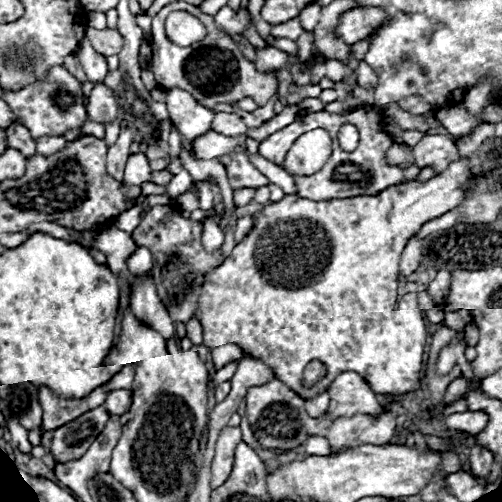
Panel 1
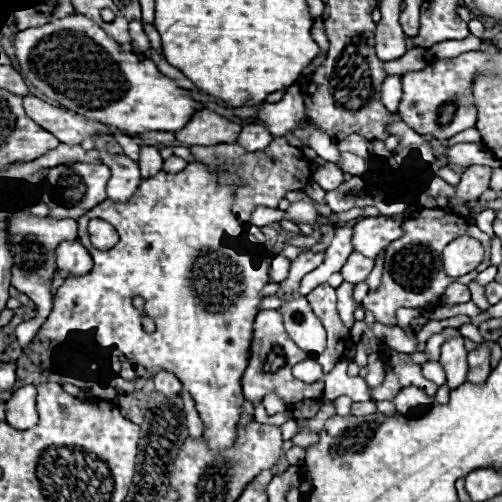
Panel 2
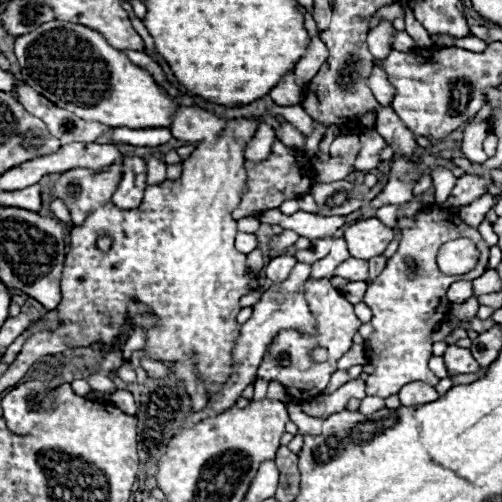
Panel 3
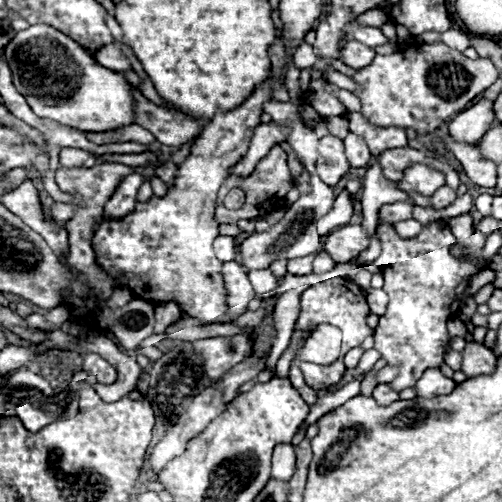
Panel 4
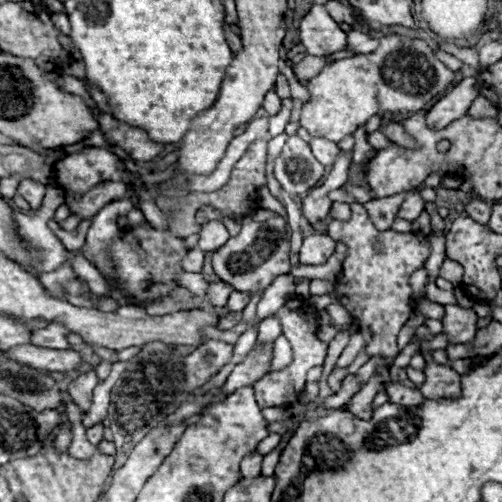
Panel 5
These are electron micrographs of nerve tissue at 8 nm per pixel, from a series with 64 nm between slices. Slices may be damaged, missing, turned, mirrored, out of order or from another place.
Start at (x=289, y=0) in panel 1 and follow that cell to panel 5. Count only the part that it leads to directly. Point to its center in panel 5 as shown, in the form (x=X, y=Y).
(x=443, y=382)

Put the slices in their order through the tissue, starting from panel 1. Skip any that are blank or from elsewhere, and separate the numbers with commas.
1, 2, 3, 4, 5

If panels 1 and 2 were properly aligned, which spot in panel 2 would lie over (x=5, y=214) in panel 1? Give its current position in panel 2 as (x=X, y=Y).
(x=348, y=24)

